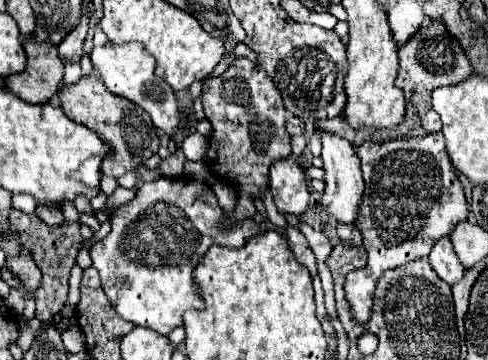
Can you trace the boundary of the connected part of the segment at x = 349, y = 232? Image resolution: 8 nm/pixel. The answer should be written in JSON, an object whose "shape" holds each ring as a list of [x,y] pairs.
{"shape":[[[338,224],[338,236],[348,242],[348,244],[362,244],[362,236],[360,236],[360,230],[354,226],[354,224]]]}

